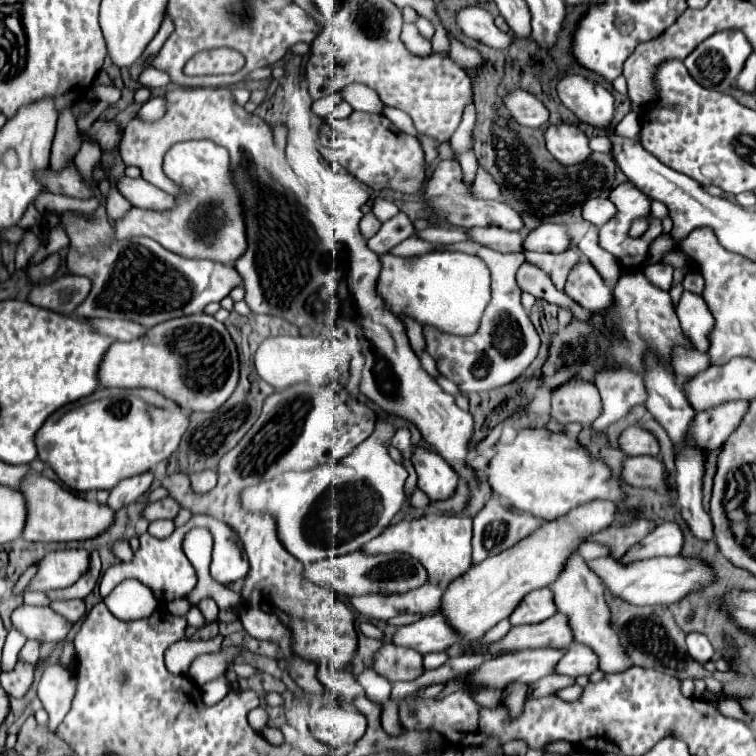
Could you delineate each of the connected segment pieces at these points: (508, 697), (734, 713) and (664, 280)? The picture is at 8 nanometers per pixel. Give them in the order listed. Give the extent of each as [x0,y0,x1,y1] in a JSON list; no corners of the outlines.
[[503,684,527,716],[715,698,747,720],[643,262,673,292]]

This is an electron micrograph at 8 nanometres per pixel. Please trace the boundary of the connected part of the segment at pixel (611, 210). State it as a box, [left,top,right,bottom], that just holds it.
[583,198,617,226]

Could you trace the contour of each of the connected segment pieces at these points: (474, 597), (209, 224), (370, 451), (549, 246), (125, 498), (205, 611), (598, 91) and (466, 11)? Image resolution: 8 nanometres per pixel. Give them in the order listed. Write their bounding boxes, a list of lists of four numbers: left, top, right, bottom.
[[441,500,613,644],[115,140,247,264],[241,420,407,564],[523,224,573,252],[107,472,153,510],[197,598,219,626],[557,76,613,126],[457,6,511,50]]

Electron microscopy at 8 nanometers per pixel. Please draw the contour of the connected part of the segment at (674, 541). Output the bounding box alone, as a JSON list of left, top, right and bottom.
[623,522,685,562]

